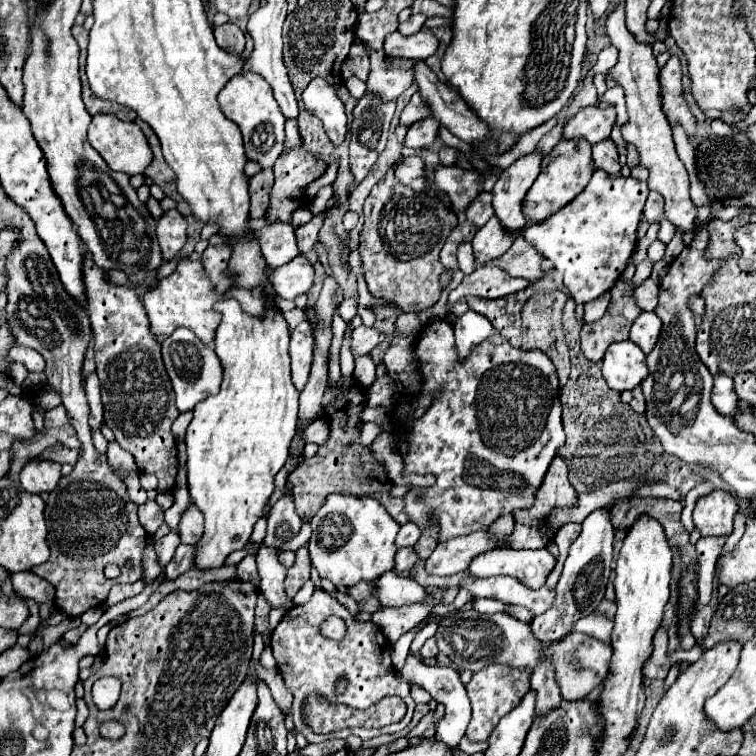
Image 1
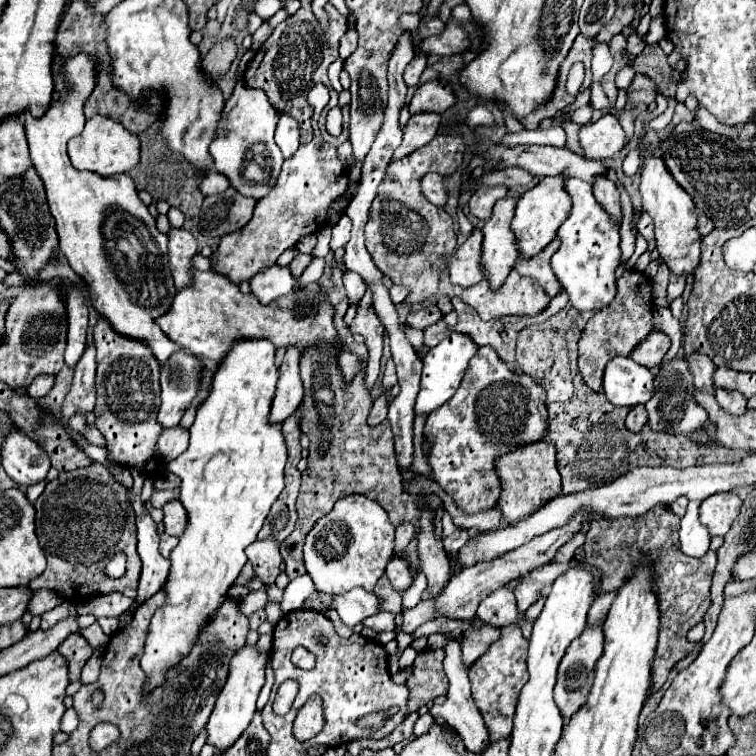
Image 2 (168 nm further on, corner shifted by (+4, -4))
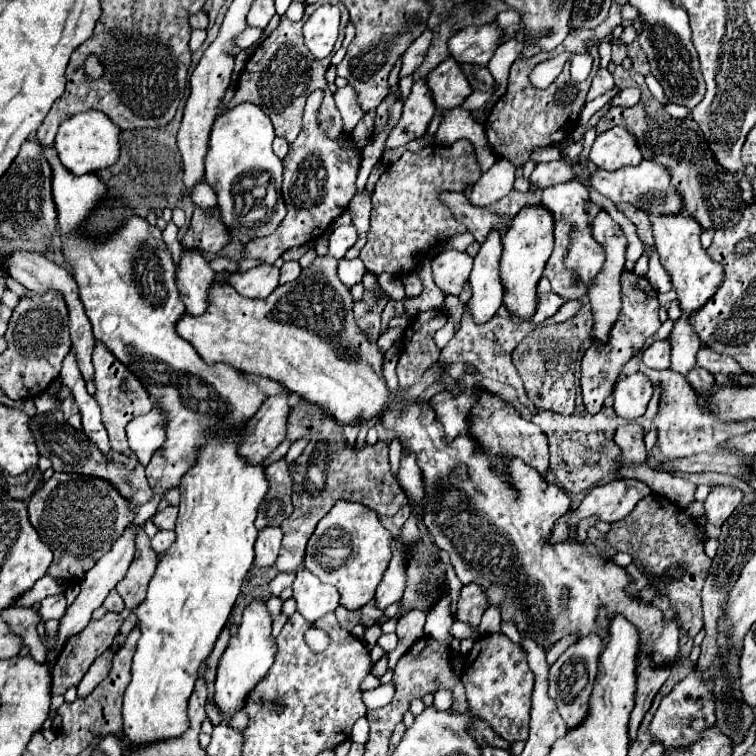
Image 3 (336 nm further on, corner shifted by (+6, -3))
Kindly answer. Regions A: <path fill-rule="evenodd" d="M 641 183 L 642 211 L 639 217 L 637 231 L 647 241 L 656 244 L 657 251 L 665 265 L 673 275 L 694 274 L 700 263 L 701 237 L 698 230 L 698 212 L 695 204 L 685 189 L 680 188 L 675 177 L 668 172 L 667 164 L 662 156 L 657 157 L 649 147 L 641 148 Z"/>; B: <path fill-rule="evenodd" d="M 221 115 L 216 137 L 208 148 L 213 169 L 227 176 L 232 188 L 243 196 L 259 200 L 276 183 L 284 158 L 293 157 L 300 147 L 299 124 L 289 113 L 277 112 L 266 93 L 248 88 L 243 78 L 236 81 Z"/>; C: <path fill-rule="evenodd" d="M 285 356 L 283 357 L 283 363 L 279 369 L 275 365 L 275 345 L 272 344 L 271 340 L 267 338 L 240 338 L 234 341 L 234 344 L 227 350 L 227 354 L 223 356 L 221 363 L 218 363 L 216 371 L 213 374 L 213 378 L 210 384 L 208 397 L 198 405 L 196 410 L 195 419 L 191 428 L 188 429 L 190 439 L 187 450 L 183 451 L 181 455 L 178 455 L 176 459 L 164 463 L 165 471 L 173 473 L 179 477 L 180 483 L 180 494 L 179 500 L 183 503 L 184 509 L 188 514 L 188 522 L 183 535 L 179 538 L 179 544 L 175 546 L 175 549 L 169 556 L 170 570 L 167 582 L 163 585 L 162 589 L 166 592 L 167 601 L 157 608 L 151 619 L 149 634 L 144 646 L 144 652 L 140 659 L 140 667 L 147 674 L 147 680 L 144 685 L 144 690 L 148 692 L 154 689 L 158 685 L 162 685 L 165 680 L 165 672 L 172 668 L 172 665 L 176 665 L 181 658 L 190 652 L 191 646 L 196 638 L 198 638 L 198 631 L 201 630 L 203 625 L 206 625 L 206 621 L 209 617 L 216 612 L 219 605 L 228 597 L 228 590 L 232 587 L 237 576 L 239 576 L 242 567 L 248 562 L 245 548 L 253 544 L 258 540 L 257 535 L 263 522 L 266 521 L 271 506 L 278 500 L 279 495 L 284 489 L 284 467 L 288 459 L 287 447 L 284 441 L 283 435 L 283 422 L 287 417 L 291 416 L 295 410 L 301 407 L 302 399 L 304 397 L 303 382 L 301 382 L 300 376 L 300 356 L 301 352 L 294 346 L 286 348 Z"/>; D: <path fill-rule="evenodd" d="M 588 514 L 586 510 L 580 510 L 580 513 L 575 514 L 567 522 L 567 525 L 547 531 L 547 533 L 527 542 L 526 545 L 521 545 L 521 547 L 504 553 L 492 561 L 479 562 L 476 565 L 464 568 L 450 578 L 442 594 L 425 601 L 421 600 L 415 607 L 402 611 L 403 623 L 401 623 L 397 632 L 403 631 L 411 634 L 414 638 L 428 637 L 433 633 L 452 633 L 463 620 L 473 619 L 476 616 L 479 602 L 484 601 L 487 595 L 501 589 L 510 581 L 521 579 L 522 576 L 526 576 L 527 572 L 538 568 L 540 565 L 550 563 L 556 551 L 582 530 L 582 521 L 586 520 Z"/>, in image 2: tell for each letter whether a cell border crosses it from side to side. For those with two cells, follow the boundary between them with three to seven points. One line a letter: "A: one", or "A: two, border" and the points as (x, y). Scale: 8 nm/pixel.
A: two, border (642, 209), (651, 217), (654, 226), (653, 236), (655, 242)
B: two, border (278, 112), (273, 137), (275, 144), (284, 157)
C: two, border (279, 369), (275, 394), (270, 406), (270, 419), (276, 423), (282, 422)
D: two, border (462, 620), (449, 615), (440, 615), (424, 622), (410, 633)

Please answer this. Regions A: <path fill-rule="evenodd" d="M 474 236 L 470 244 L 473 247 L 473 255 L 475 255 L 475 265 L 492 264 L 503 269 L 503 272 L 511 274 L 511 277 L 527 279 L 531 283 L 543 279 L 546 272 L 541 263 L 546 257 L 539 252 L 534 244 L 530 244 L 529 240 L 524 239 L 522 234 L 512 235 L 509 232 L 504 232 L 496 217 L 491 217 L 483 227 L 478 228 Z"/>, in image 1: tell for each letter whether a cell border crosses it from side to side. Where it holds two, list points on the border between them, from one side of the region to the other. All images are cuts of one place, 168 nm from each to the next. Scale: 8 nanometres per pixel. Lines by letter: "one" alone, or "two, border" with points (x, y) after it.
A: two, border (516, 235), (503, 254), (493, 259), (490, 263)

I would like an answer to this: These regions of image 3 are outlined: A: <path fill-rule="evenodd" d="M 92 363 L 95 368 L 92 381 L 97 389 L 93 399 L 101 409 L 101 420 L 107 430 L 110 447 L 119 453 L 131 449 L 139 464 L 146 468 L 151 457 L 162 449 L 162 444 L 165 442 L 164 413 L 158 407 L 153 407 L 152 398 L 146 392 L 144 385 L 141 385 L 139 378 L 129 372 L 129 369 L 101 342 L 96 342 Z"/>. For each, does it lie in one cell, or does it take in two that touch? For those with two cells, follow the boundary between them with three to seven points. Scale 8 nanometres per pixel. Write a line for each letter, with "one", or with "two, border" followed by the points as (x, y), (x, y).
A: two, border (154, 407), (142, 416), (135, 417), (125, 427), (129, 449)

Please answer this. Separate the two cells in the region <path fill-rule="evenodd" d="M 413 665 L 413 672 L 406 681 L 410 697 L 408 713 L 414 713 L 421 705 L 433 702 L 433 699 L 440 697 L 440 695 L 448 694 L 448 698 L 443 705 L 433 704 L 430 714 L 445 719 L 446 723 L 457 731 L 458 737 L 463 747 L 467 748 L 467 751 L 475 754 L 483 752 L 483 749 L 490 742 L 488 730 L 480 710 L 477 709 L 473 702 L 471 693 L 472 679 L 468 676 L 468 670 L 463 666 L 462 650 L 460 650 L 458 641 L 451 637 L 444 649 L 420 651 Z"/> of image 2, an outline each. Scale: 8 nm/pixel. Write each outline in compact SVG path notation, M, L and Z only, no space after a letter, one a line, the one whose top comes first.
M454 637L448 639L444 652L446 653L444 670L448 677L448 698L443 705L433 704L430 714L445 719L446 723L457 731L463 747L467 748L467 751L478 754L483 752L490 739L488 738L488 730L486 729L483 716L473 702L471 693L472 679L468 676L468 670L463 666L462 650L460 650L460 645Z
M444 649L423 650L414 661L413 672L406 685L409 689L408 713L414 713L423 704L448 694L448 677L444 670Z

